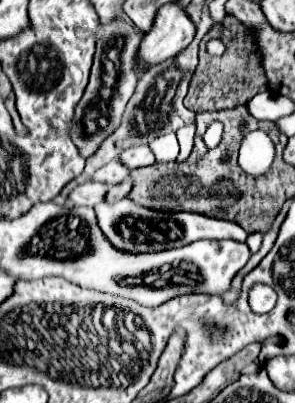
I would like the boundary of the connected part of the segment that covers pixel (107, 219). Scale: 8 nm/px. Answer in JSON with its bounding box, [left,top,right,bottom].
[94,199,248,253]

